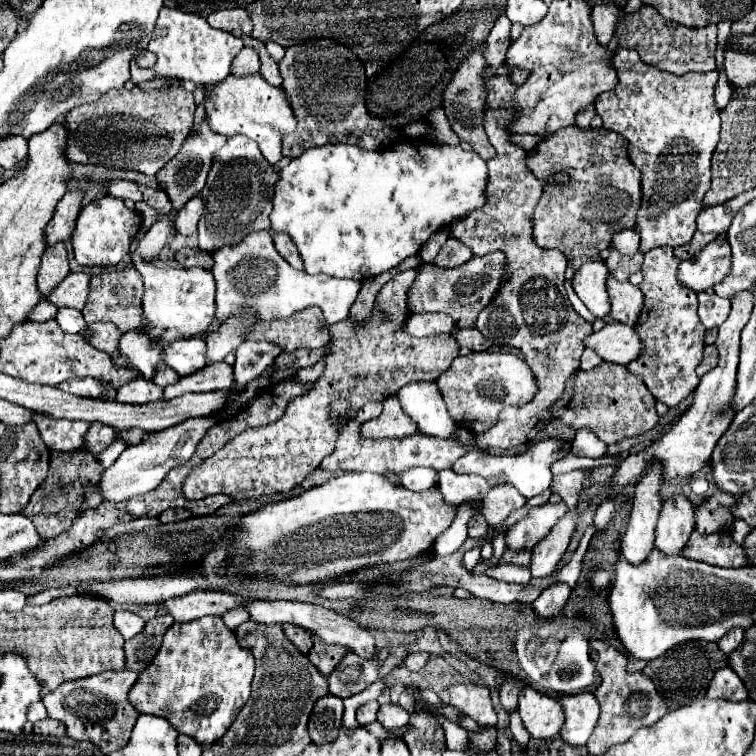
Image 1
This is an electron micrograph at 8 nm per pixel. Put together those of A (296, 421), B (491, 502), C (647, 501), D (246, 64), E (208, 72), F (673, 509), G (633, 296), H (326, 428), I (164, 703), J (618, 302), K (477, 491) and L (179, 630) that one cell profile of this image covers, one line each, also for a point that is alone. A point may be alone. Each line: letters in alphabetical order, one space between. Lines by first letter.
A H
B
C
D
E
F
G J
I L
K

